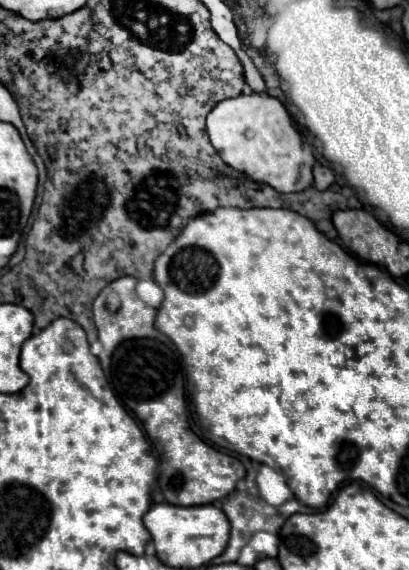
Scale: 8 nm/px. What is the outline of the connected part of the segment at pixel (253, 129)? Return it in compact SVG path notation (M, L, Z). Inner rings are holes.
M252 92L248 96L240 94L238 98L222 100L208 114L206 130L220 158L252 180L270 184L278 192L298 192L306 190L312 184L310 166L304 164L304 174L300 176L300 166L304 162L302 138L282 102L266 92ZM298 178L300 184L296 184Z

